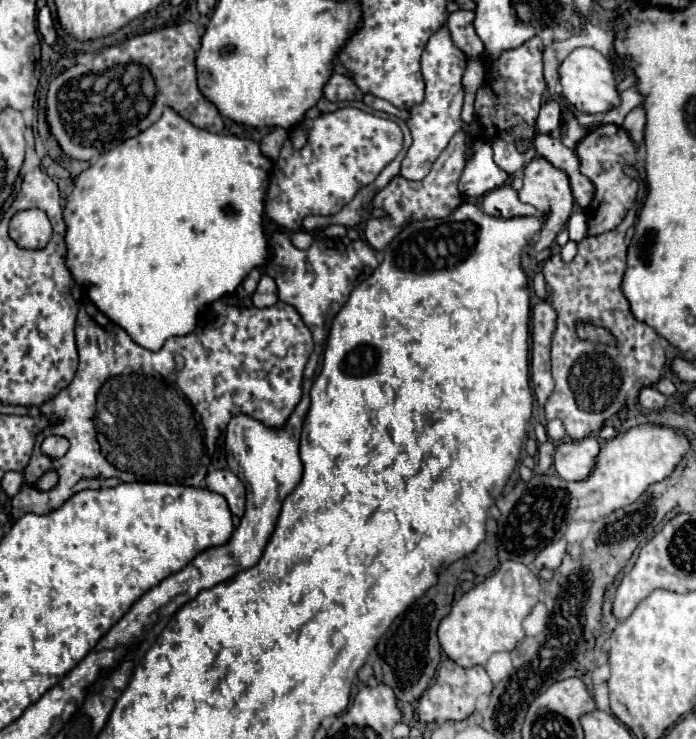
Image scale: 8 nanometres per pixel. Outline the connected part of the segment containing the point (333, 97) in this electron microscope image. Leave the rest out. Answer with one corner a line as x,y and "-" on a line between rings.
333,74
331,80
325,86
325,98
331,102
343,102
343,100
361,100
361,90
355,86
355,82
347,76

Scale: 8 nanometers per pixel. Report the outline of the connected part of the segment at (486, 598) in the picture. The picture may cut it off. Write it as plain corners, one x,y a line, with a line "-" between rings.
505,560
497,572
463,594
451,614
439,626
439,642
445,654
461,668
485,666
495,652
511,652
523,640
523,620
539,602
541,582
525,564

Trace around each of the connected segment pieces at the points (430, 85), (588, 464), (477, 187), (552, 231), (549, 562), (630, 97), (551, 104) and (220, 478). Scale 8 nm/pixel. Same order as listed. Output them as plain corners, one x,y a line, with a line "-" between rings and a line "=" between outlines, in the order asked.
441,26
427,42
423,56
421,56
421,70
425,80
425,100
411,108
407,126
413,136
413,144
407,152
407,158
401,166
401,176
407,180
423,180
429,174
429,168
437,160
437,156
445,150
449,140
455,132
465,128
465,122
461,118
463,108
463,96
465,88
461,84
463,72
467,66
467,56
453,44
449,28
=
593,436
579,440
579,442
565,440
555,450
553,466
563,480
569,480
569,482
585,480
585,476
589,476
589,472
593,472
593,468
595,468
599,448
601,448
601,444
=
475,138
469,142
469,150
471,154
467,158
467,164
457,184
463,196
477,198
507,182
509,174
495,164
493,150
487,142
481,142
481,138
=
535,156
527,166
525,166
525,176
523,176
523,188
519,190
519,198
521,202
527,202
531,206
535,206
541,214
551,212
549,218
545,220
541,232
539,232
539,240
535,244
535,250
541,252
545,248
549,248
555,242
555,236
559,230
563,230
565,222
569,220
571,212
573,212
573,192
571,192
571,184
569,184
569,176
565,172
561,172
561,168
553,168
553,164
549,164
549,160
=
557,540
557,542
549,544
545,550
541,550
533,564
535,564
537,570
541,570
541,568
555,570
555,568
559,568
559,564
563,562
565,552
567,552
567,542
565,542
565,540
=
627,88
627,90
623,92
623,106
621,106
619,110
613,110
617,116
613,116
613,112
609,112
609,114
603,118
603,122
605,122
605,120
611,120
611,122
621,124
623,118
625,118
625,114
627,114
629,110
633,110
635,106
639,106
641,102
643,102
641,92
639,92
637,88
=
547,100
541,104
541,112
537,116
536,128
539,132
549,132
559,126
559,114
561,114
561,104
555,100
=
229,470
211,472
205,480
207,480
207,488
211,492
225,496
231,512
241,518
245,512
245,486
241,484
241,480

